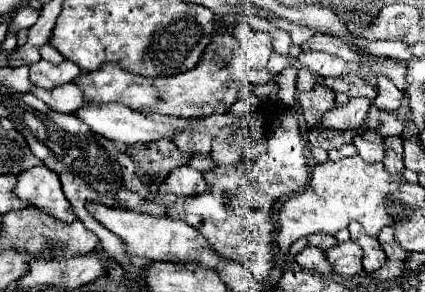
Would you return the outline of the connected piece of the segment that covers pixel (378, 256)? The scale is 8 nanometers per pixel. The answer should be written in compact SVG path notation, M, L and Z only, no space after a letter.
M359 222L349 224L349 234L351 234L351 240L355 240L363 250L363 268L365 268L365 272L377 270L385 262L385 252L381 250L377 238L369 236Z

